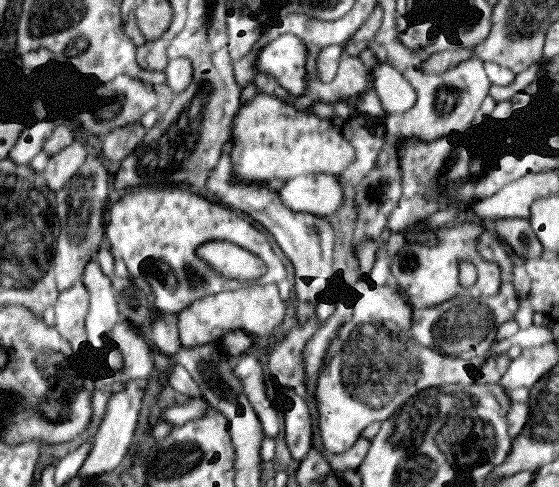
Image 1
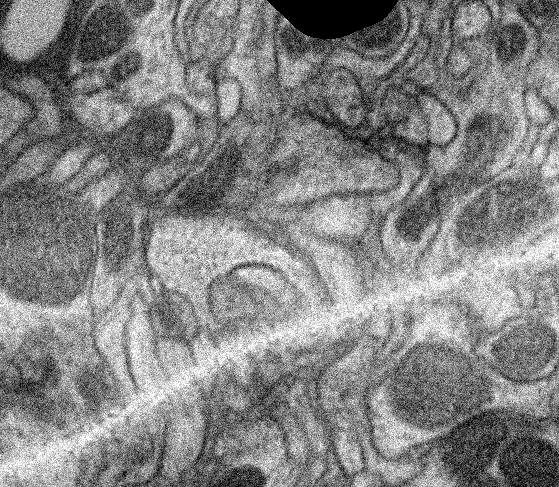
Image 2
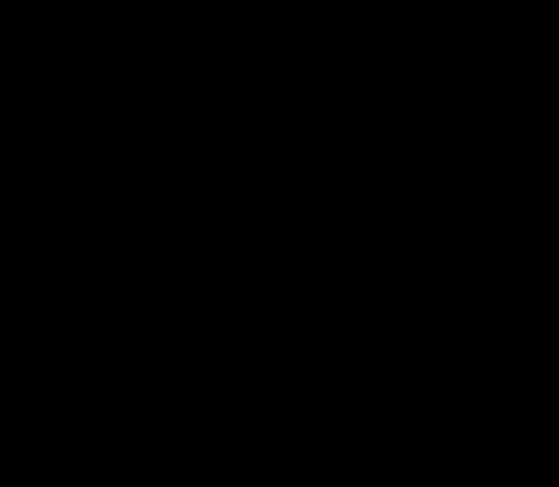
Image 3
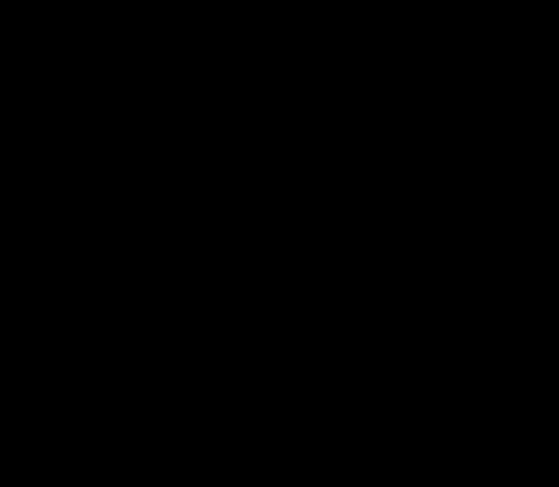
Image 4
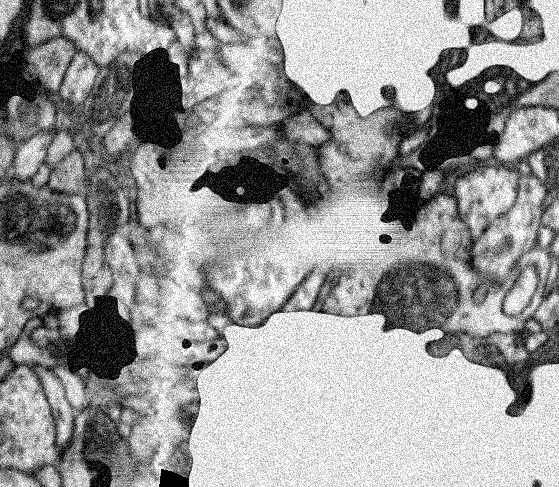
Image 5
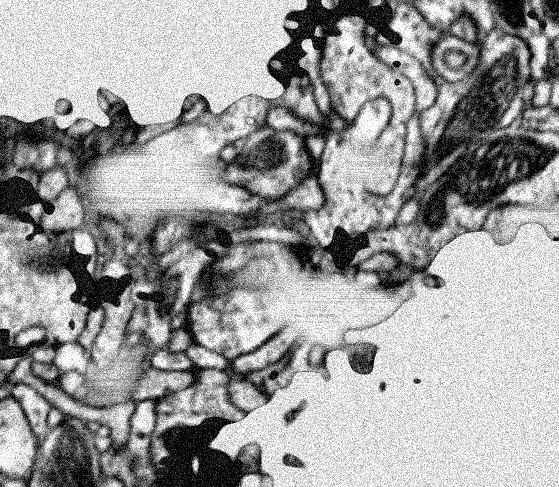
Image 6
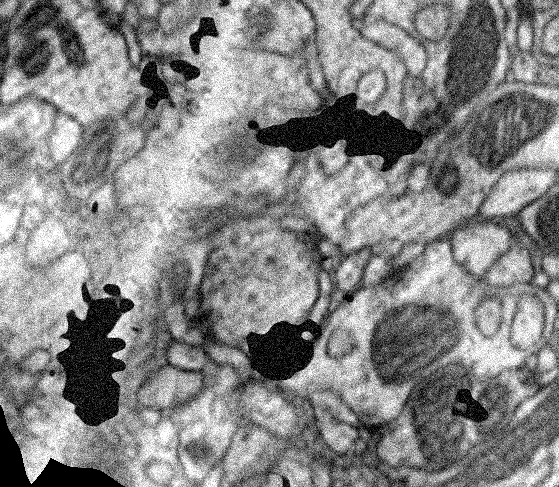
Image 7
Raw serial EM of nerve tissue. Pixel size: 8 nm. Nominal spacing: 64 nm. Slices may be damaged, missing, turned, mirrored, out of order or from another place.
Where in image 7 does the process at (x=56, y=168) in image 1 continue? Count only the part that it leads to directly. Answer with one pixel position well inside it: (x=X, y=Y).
(x=52, y=240)

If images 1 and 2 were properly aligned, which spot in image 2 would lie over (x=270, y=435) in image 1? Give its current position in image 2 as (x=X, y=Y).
(x=323, y=450)

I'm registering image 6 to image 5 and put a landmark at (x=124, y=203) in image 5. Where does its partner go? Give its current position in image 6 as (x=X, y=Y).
(x=131, y=237)

